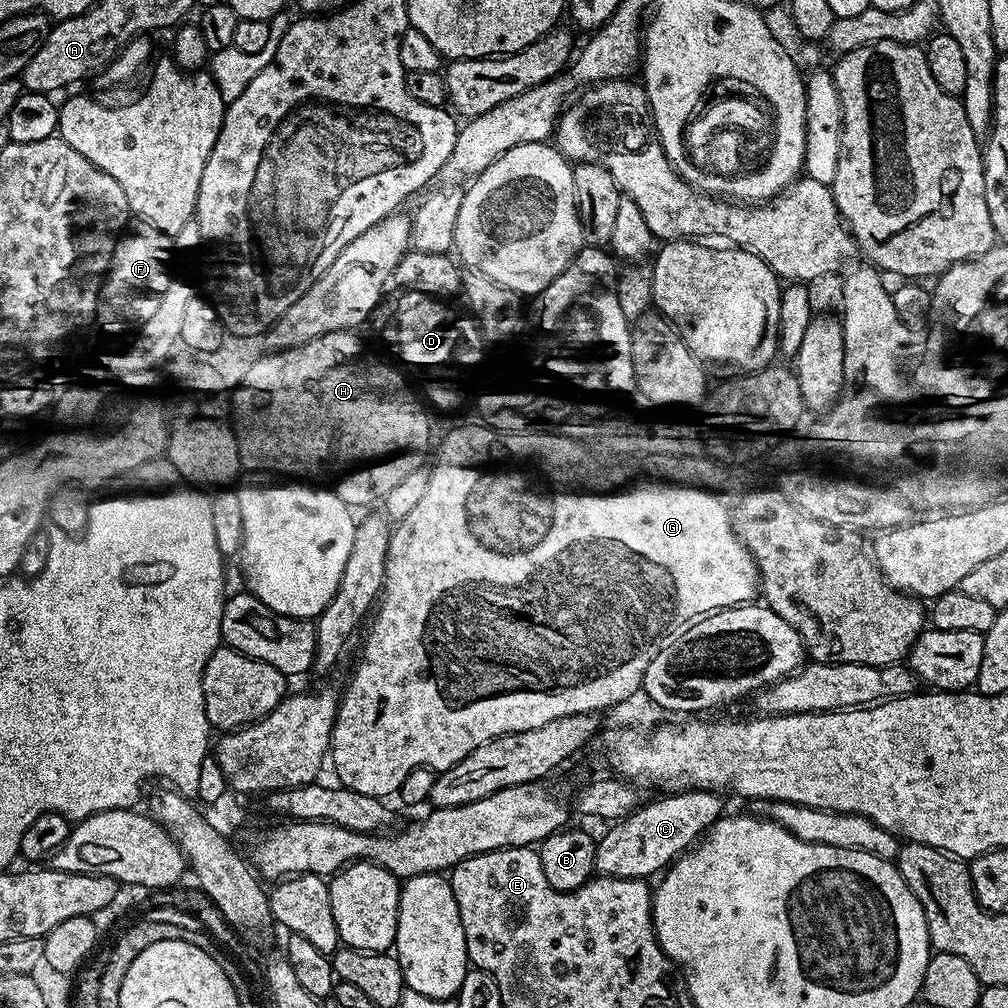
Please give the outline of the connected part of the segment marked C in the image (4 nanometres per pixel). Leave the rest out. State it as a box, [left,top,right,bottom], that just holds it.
[595,788,725,880]

